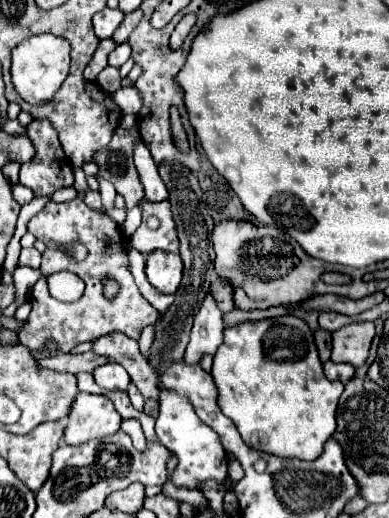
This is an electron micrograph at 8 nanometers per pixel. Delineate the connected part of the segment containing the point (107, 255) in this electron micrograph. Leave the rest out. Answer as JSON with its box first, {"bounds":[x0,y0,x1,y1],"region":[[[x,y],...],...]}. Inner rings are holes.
{"bounds":[17,198,159,352],"region":[[[75,198],[65,204],[45,204],[45,208],[34,216],[27,226],[37,240],[41,240],[47,250],[43,252],[43,262],[47,266],[41,266],[41,278],[37,280],[33,288],[33,308],[23,324],[23,328],[17,330],[17,338],[21,344],[25,344],[29,350],[37,350],[43,346],[47,338],[53,338],[59,344],[61,352],[69,352],[79,342],[93,342],[109,332],[123,332],[129,338],[139,338],[141,330],[149,324],[155,324],[159,314],[155,308],[141,296],[141,292],[135,286],[135,280],[131,272],[127,270],[127,256],[123,254],[123,236],[117,228],[117,224],[105,214],[89,210],[81,198]],[[71,244],[85,244],[89,254],[83,262],[73,260],[65,250],[65,246]],[[53,264],[55,266],[49,266]],[[69,270],[75,272],[85,282],[85,294],[73,302],[59,302],[49,296],[45,278],[53,272]],[[105,280],[113,280],[119,286],[119,292],[113,298],[105,296]]]}

